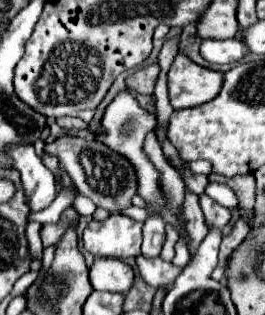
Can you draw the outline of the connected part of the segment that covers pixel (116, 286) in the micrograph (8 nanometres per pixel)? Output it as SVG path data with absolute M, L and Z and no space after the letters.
M97 258L89 270L95 290L125 294L133 286L133 268L115 258Z

